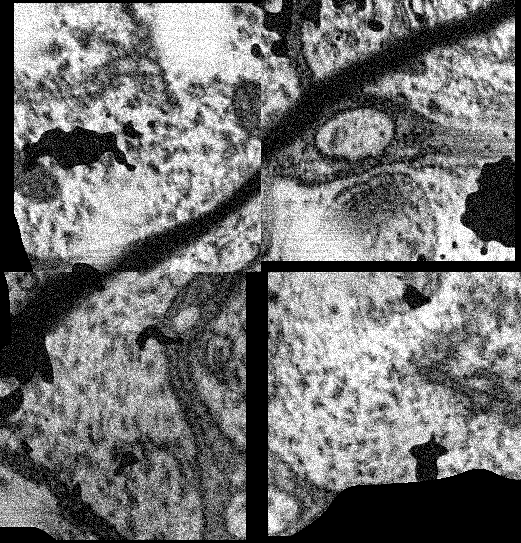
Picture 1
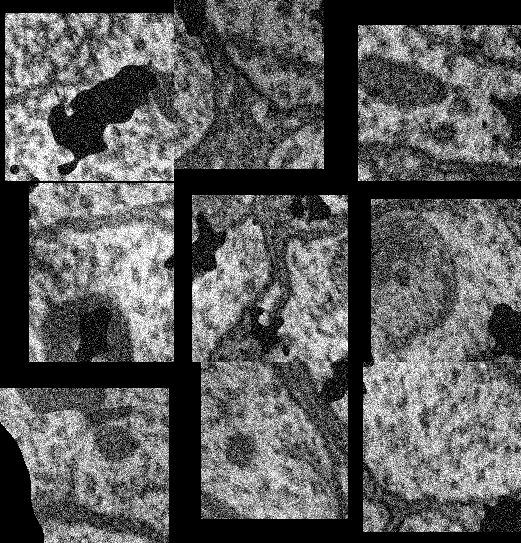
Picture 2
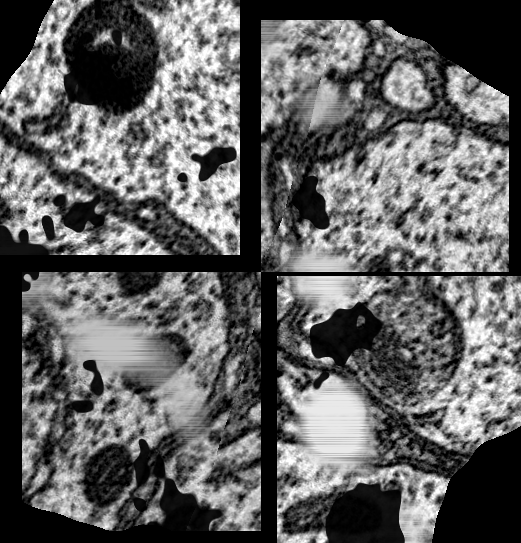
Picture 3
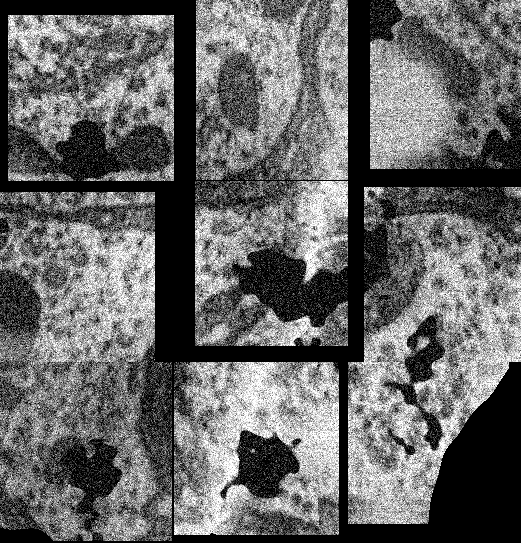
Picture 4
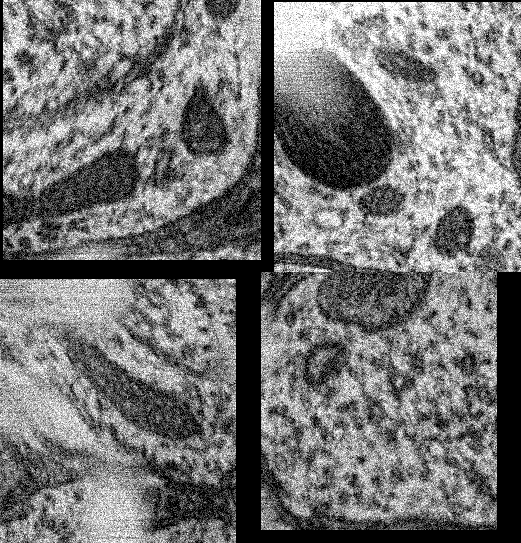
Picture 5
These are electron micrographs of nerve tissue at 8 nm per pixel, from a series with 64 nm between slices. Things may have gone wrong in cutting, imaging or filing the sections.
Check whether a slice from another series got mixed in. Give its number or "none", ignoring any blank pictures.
none

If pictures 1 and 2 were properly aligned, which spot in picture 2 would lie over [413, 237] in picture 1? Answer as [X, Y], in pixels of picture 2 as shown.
[431, 274]

